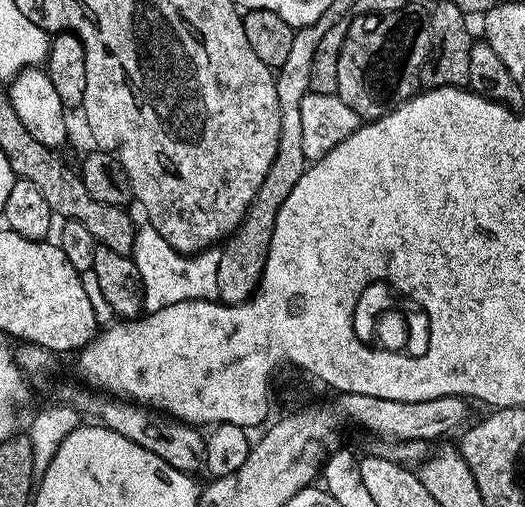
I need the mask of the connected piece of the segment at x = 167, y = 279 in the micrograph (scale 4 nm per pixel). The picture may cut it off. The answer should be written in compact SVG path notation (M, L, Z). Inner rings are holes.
M144 224L137 229L133 257L137 259L142 306L147 313L157 312L177 302L212 302L218 298L218 261L221 256L217 247L213 246L195 254L178 252L155 227Z

